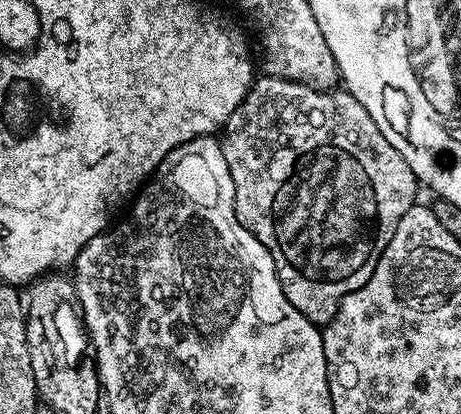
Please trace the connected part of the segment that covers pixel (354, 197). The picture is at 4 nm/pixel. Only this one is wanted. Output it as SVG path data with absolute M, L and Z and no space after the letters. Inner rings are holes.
M259 76L250 86L240 107L236 107L236 111L232 111L232 115L226 120L220 133L220 140L224 159L228 163L228 171L232 174L234 210L238 216L238 222L253 237L260 239L260 243L264 243L268 255L272 255L272 263L276 267L280 287L284 291L288 303L292 303L292 307L296 307L296 311L300 311L300 315L304 315L304 319L308 319L313 325L325 327L336 315L344 295L364 287L364 283L368 283L372 271L376 271L376 263L380 259L384 247L388 247L388 243L396 231L396 223L400 223L404 211L408 211L419 200L418 176L414 174L412 167L408 167L408 163L404 163L404 155L400 155L400 151L396 151L396 147L392 147L392 143L388 143L388 139L384 139L380 127L376 127L376 123L372 123L372 115L368 115L368 111L364 111L364 107L359 101L342 87L323 91L313 89L310 85L299 81L289 81L283 77Z

